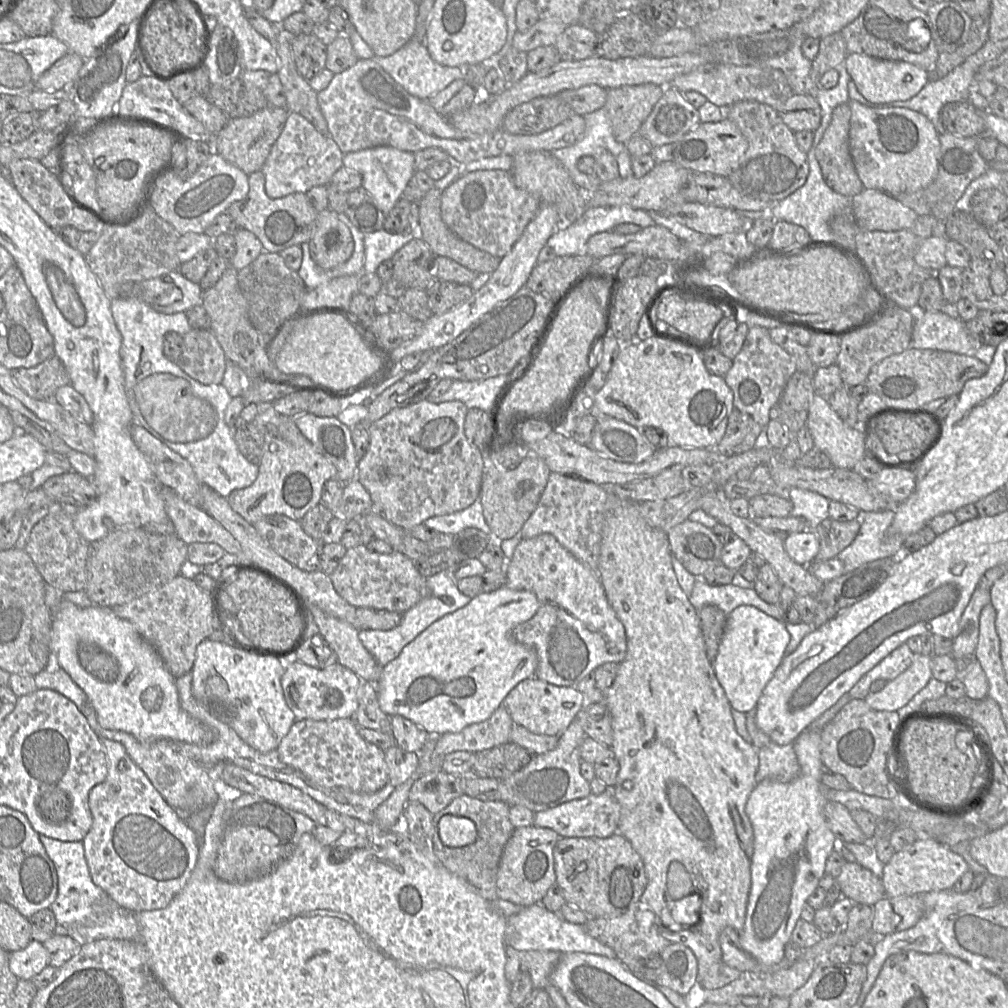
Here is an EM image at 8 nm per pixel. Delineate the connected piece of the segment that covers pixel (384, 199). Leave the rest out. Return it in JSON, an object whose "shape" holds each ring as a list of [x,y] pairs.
{"shape":[[[374,147],[343,155],[343,166],[357,172],[364,188],[377,203],[381,211],[388,214],[402,197],[402,193],[415,171],[414,154],[393,147]]]}

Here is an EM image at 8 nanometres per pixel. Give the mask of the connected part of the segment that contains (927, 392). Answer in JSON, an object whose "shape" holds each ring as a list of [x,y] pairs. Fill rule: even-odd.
{"shape":[[[909,347],[875,364],[864,384],[870,393],[880,396],[888,407],[919,409],[938,398],[959,395],[968,380],[982,377],[988,368],[973,354]]]}

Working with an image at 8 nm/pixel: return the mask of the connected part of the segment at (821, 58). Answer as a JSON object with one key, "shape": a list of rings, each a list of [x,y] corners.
{"shape":[[[841,32],[820,39],[819,52],[812,61],[810,70],[811,91],[809,94],[816,98],[816,91],[820,87],[819,81],[822,75],[845,61],[846,55],[847,48]]]}

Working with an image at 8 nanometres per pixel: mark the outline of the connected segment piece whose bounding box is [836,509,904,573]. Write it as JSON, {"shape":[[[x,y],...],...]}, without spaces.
{"shape":[[[895,511],[859,512],[860,530],[853,542],[836,557],[843,562],[844,572],[885,557],[898,558],[903,553],[904,538],[890,538],[887,530]]]}

